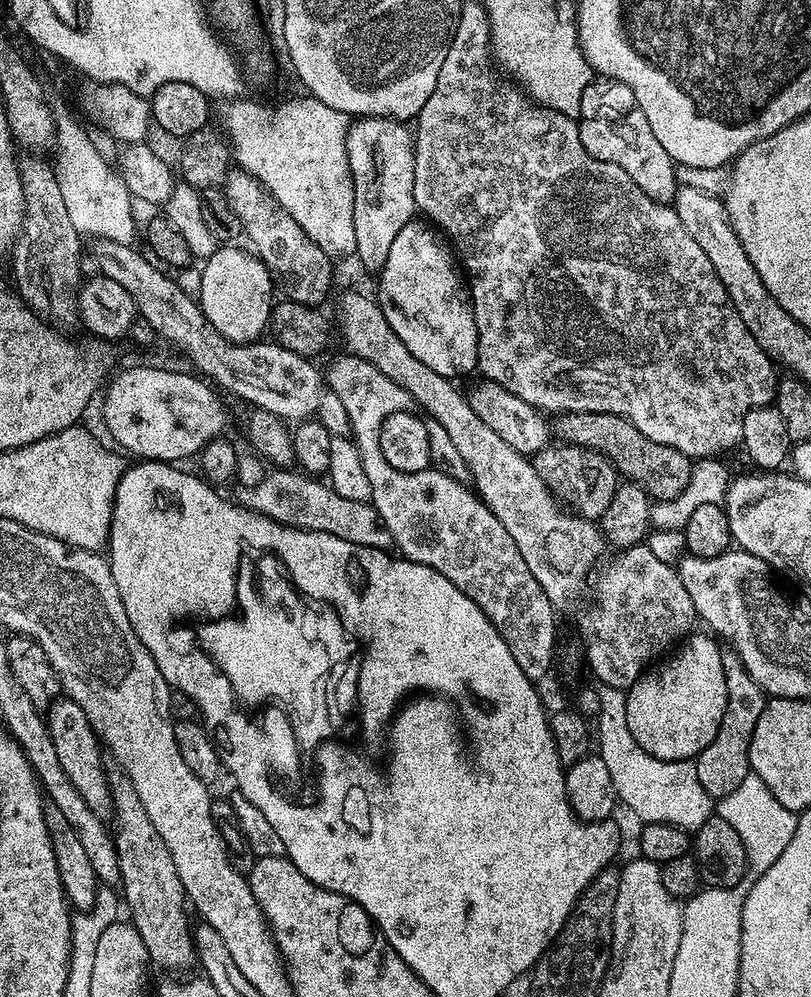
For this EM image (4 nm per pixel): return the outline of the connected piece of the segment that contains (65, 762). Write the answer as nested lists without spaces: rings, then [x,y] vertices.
[[[67,698],[57,699],[47,709],[46,723],[50,738],[54,742],[54,754],[58,754],[58,762],[62,762],[62,770],[66,770],[78,794],[82,794],[85,802],[98,814],[104,814],[104,811],[107,813],[112,807],[112,798],[108,795],[108,773],[104,760],[100,757],[102,748],[97,734],[90,726],[86,714],[82,714],[82,706]]]

